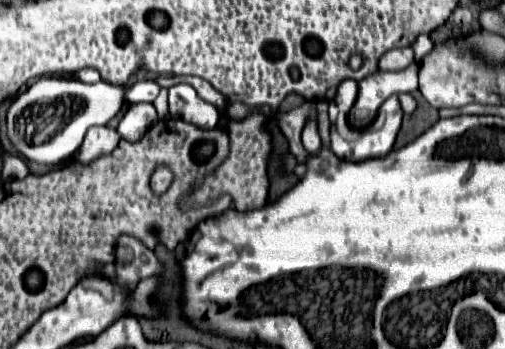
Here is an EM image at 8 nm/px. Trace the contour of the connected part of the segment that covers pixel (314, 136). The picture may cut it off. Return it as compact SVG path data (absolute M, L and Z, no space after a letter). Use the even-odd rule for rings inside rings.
M309 122L305 128L303 128L303 146L307 152L317 152L319 146L321 146L321 138L319 138L319 132L317 132L317 124L315 122Z

